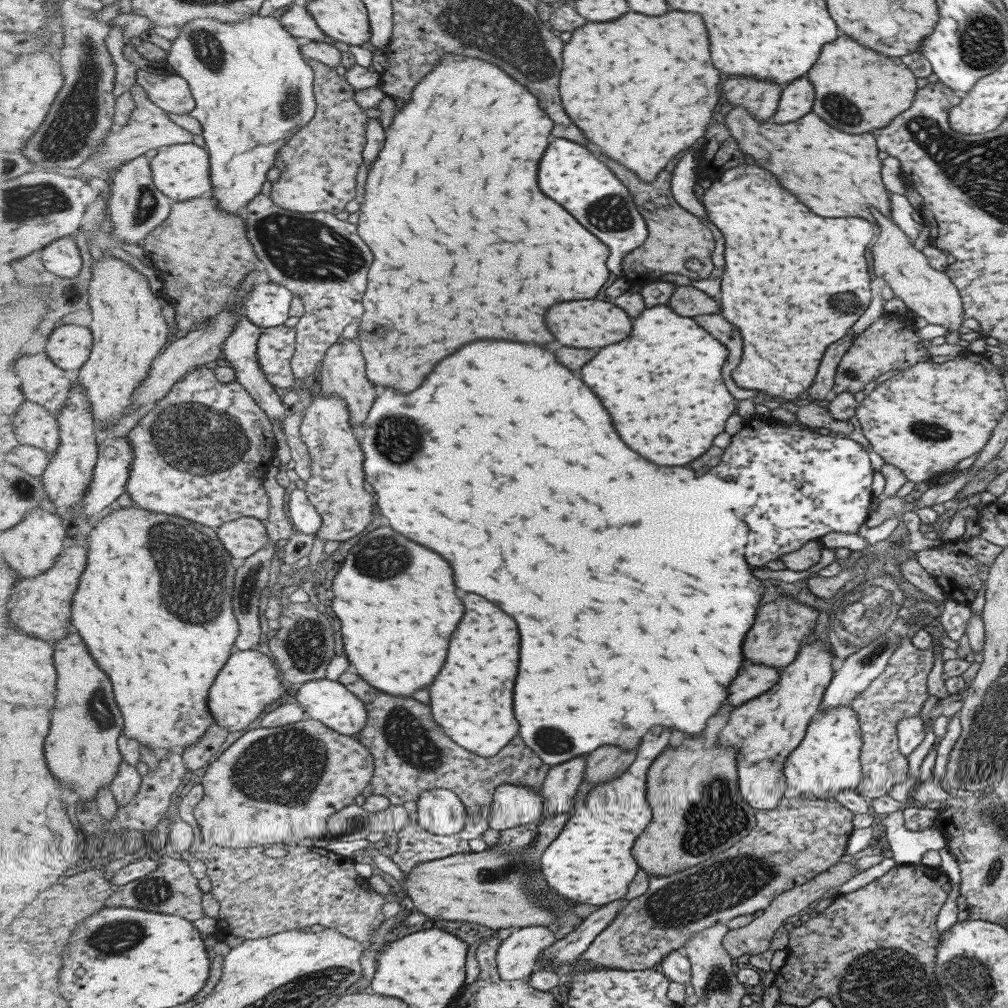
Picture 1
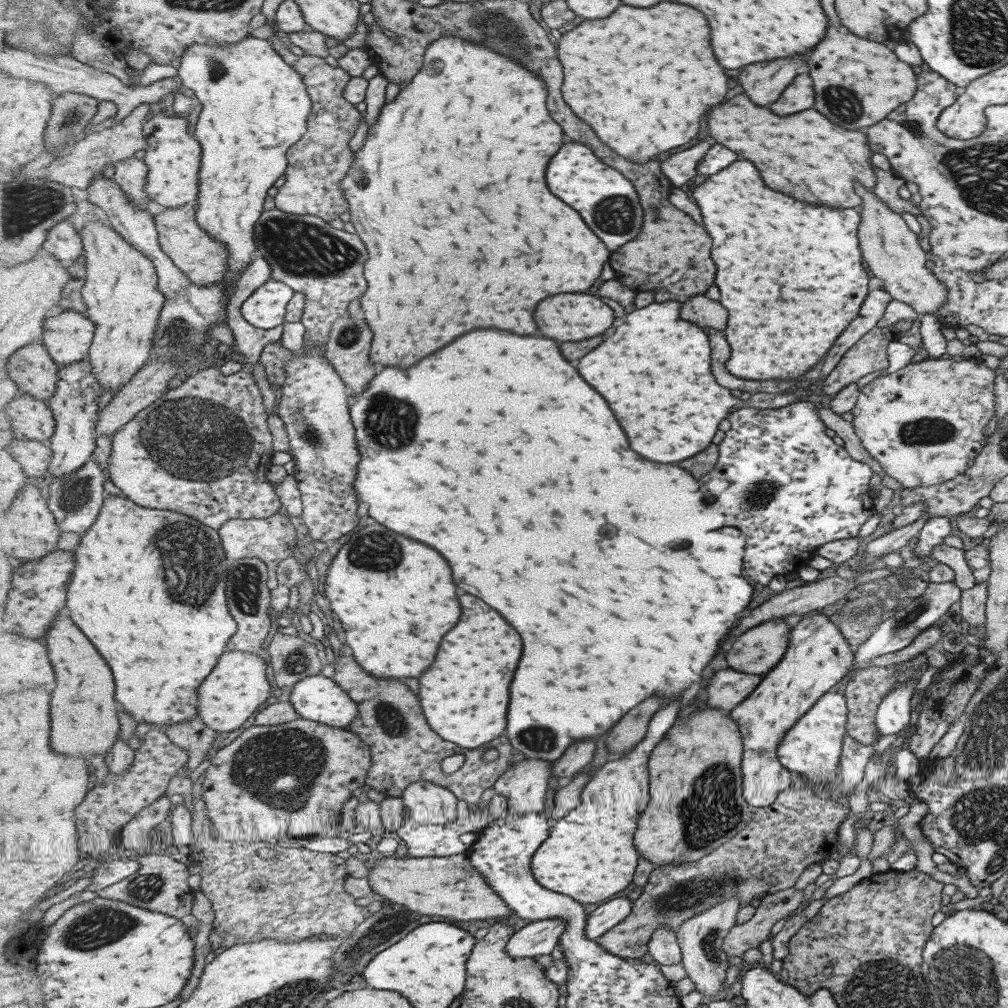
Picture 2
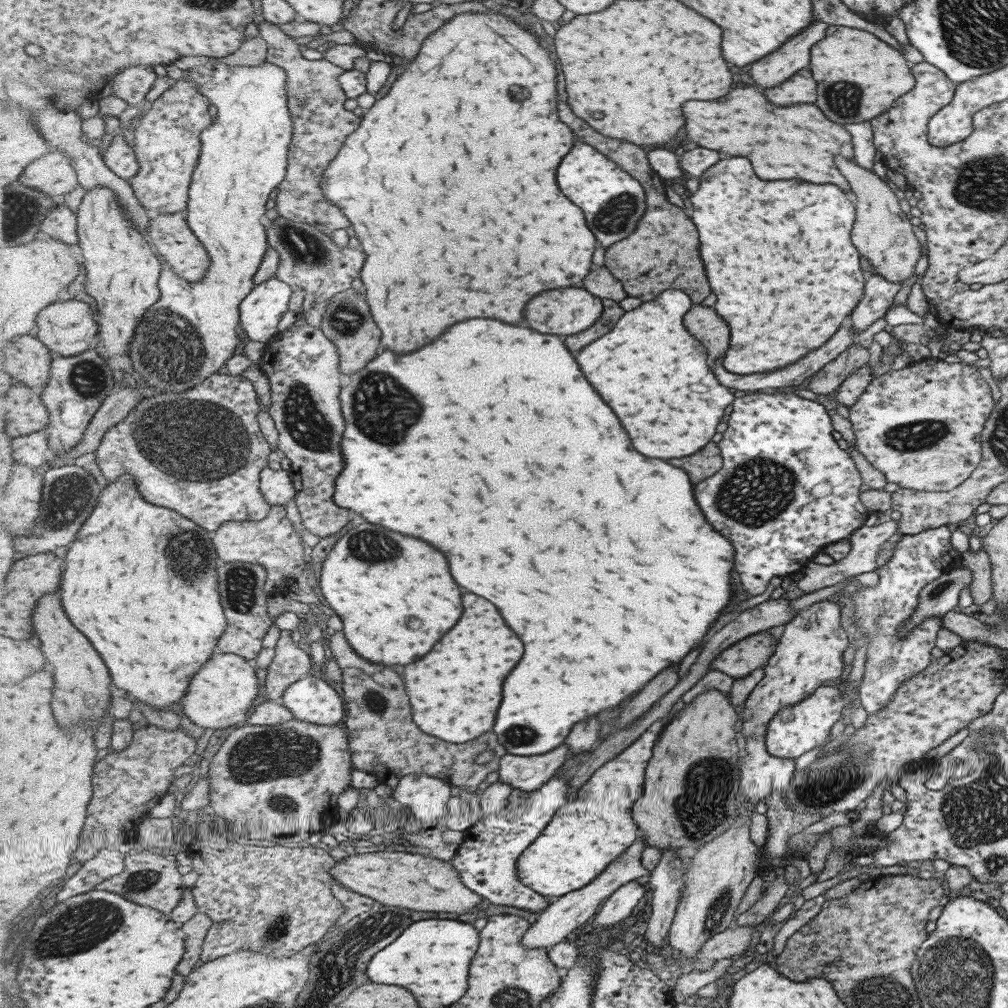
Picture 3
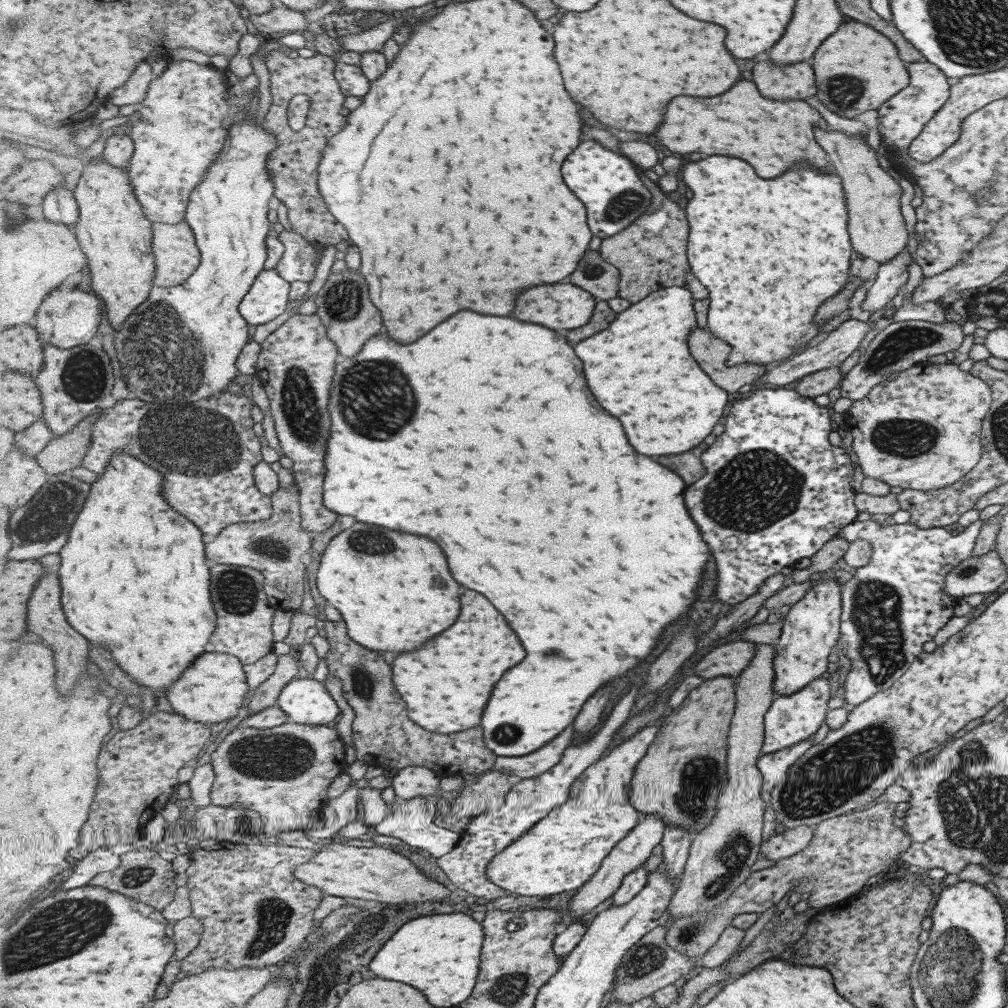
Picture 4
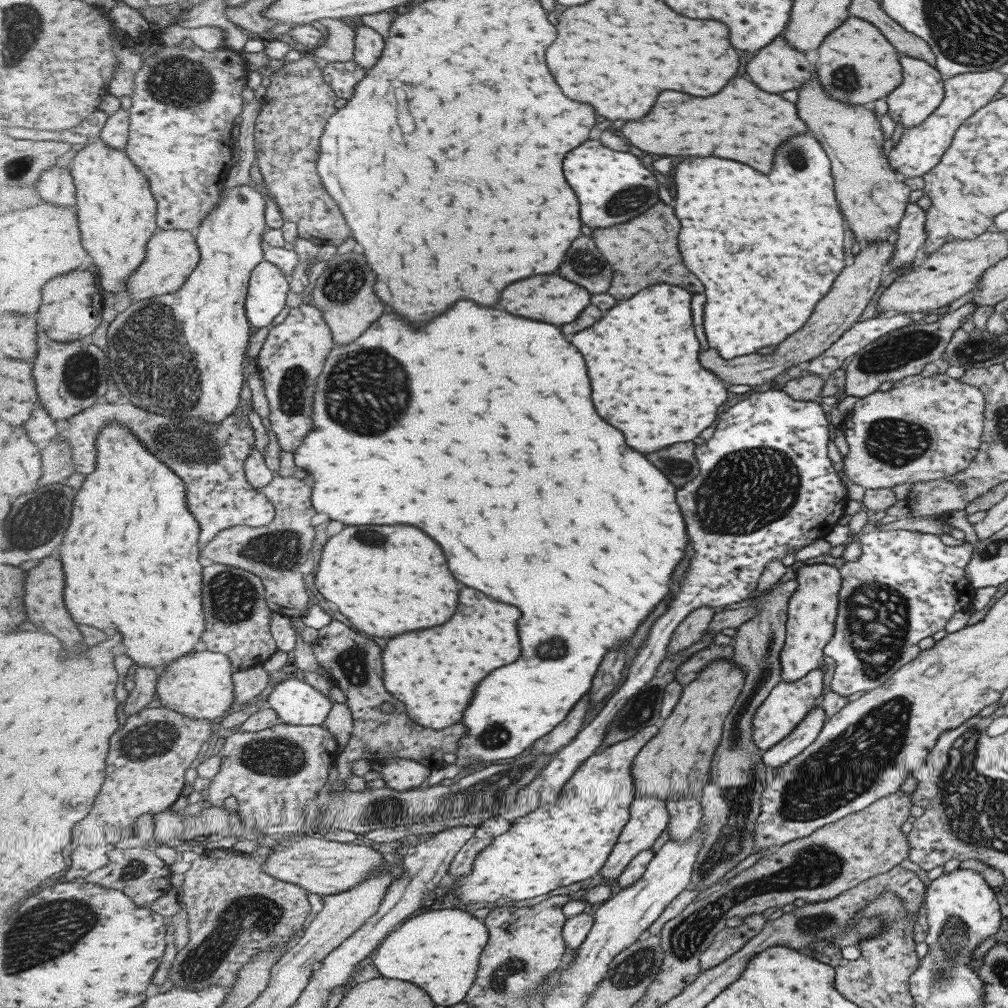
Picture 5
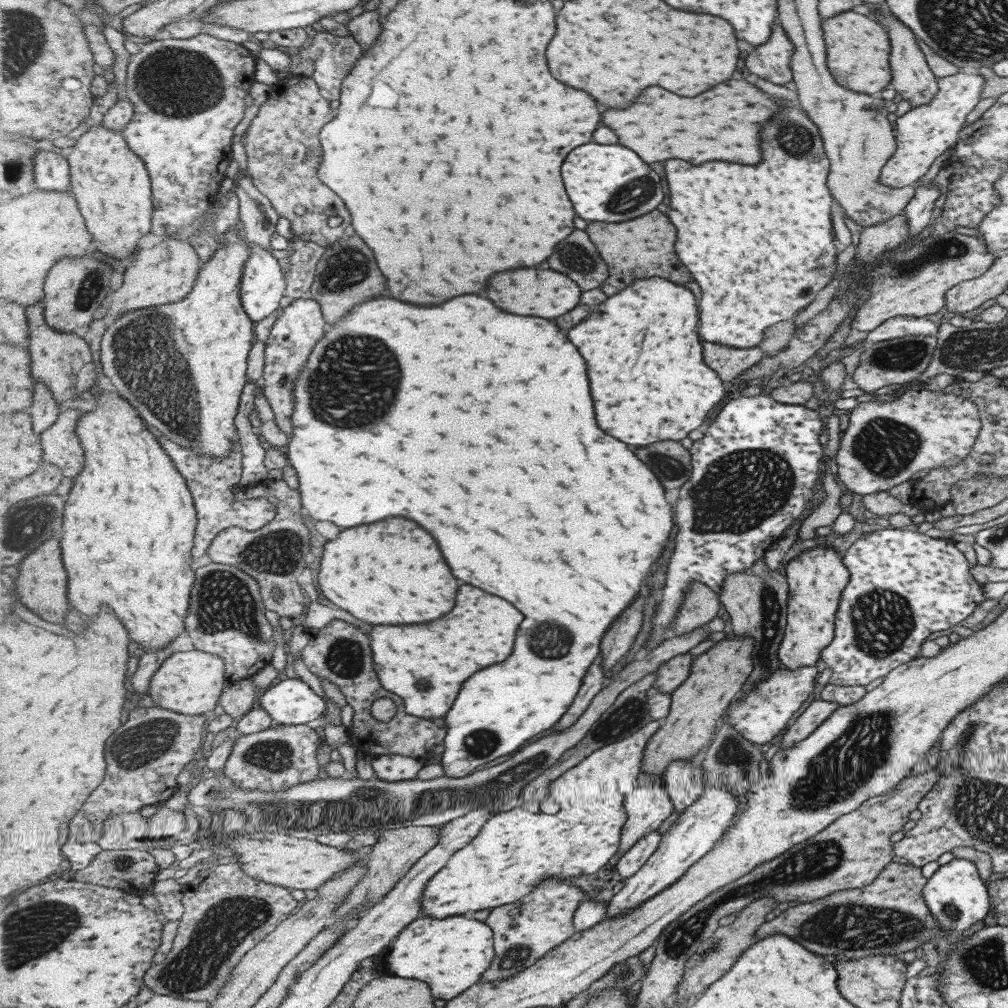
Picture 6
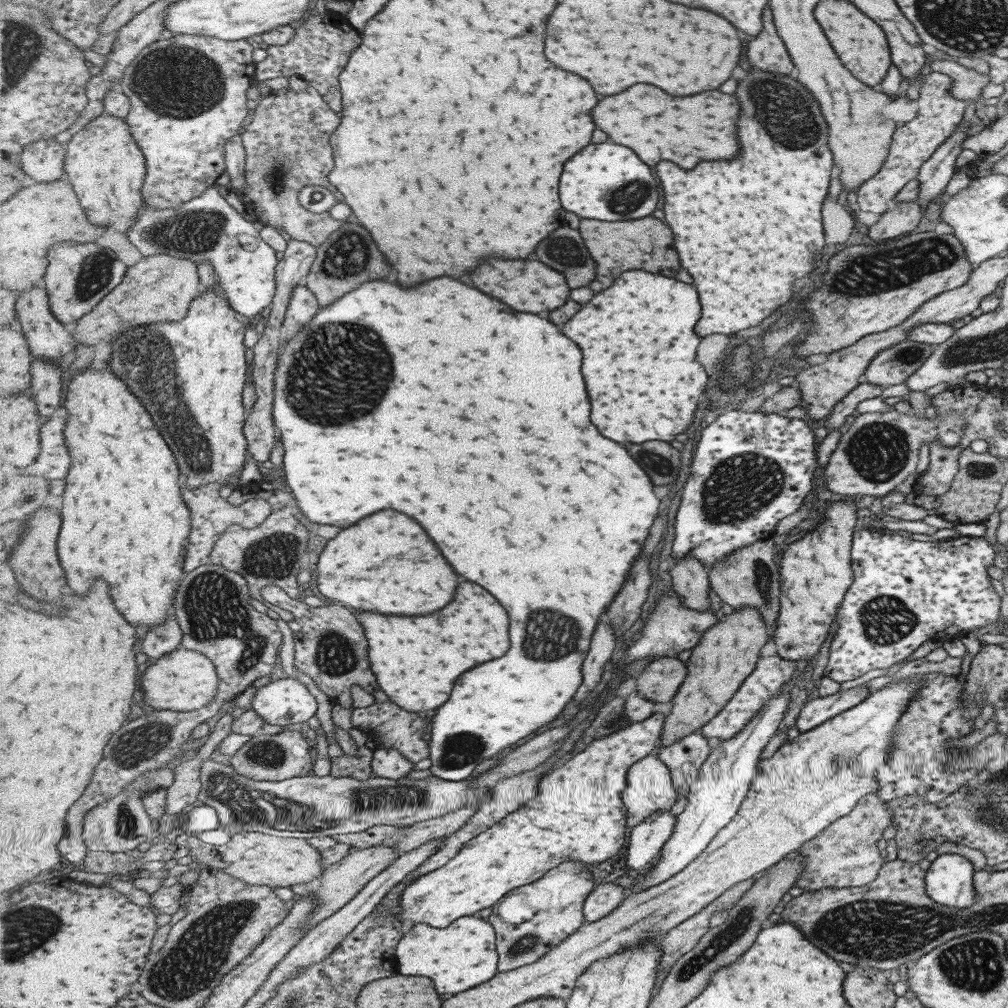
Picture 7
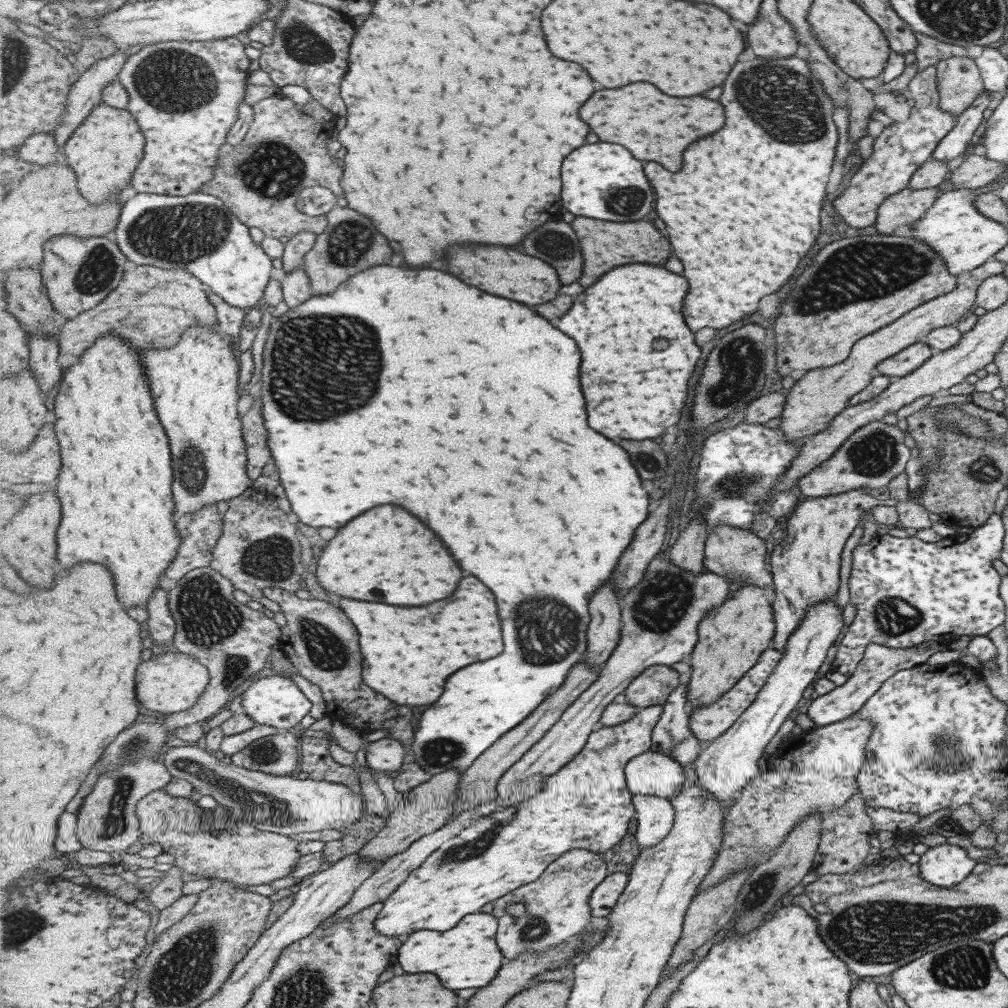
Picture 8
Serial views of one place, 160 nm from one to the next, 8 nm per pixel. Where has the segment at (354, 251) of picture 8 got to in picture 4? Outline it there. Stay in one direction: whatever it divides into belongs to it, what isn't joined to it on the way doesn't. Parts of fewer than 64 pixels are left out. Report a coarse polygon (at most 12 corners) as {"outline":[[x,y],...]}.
{"outline":[[331,271],[317,313],[342,359],[383,330],[359,272]]}

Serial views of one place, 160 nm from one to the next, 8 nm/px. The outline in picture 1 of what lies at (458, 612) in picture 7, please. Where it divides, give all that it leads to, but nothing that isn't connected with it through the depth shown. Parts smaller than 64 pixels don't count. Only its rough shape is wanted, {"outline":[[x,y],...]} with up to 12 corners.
{"outline":[[467,594],[429,688],[437,724],[479,756],[519,734],[517,622]]}

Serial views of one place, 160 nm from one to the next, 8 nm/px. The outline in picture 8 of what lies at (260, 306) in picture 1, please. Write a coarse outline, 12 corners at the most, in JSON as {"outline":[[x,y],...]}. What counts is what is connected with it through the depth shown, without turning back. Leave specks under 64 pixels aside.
{"outline":[[137,193],[117,244],[263,306],[273,258],[213,194]]}

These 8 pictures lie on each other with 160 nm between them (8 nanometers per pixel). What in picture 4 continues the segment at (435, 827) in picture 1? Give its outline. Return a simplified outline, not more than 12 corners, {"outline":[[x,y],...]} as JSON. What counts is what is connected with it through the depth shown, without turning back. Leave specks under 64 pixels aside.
{"outline":[[424,766],[390,774],[396,800],[431,798],[441,776]]}

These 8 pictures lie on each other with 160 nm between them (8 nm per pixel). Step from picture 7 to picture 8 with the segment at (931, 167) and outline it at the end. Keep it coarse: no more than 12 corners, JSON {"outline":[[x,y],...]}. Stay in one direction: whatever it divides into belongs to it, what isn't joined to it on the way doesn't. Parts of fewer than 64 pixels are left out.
{"outline":[[981,91],[937,143],[931,159],[946,164],[963,154],[992,104]]}

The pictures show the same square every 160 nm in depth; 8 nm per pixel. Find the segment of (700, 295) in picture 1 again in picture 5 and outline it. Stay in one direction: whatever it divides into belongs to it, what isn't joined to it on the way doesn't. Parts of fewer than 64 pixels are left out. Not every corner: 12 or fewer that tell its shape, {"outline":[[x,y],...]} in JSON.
{"outline":[[895,238],[862,245],[815,316],[773,354],[703,364],[731,385],[771,381],[831,347],[881,282]]}

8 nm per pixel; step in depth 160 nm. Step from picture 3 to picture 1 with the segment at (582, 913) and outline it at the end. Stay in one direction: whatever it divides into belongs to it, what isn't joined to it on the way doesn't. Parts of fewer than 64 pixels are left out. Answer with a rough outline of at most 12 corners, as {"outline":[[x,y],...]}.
{"outline":[[545,925],[515,929],[498,950],[502,979],[525,979],[559,938]]}

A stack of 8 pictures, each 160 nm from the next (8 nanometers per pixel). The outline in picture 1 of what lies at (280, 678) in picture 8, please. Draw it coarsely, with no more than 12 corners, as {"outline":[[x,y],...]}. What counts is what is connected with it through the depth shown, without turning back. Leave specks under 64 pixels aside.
{"outline":[[342,682],[302,683],[296,698],[309,718],[359,734],[366,704]]}

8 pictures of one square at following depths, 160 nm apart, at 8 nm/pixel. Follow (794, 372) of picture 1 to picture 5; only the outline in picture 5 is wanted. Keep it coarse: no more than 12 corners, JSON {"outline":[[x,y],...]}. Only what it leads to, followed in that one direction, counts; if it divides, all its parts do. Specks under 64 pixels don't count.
{"outline":[[829,160],[675,168],[679,248],[727,360],[805,326],[845,266]]}

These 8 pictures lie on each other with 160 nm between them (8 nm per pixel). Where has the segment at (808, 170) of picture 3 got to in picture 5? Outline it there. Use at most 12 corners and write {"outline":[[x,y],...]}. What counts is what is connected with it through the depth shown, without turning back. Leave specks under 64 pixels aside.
{"outline":[[731,80],[667,90],[623,134],[659,156],[719,156],[769,172],[807,128],[791,102]]}

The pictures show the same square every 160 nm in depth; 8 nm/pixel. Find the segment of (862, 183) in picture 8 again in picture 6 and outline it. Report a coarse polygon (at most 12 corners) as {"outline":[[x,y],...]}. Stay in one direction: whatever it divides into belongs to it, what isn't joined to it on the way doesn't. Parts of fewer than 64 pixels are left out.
{"outline":[[938,77],[935,96],[895,120],[878,183],[914,185],[958,140],[983,77]]}

